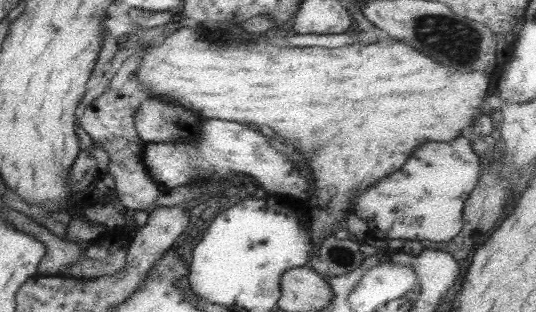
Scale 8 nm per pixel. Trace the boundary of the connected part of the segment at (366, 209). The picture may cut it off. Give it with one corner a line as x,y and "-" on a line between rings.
462,135
456,136
454,140
446,141
446,144
444,142
442,144
438,144
438,142
420,144
400,170
392,172
384,180
378,180
374,186
366,188
355,197
356,200
352,199
352,212
350,214
364,220
368,226
368,232
380,240
404,238
404,240
446,242
446,240
454,238
462,227
464,201
470,196
470,192
477,187
482,168
470,145
470,140

